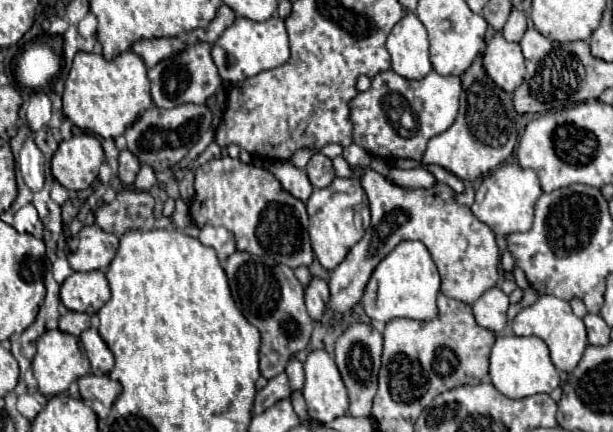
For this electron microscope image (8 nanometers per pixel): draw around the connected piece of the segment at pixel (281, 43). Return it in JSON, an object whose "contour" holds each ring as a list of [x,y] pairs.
{"contour":[[[236,18],[230,28],[222,32],[222,36],[212,44],[212,60],[218,68],[218,74],[224,84],[234,84],[256,76],[260,72],[282,66],[290,58],[288,34],[284,28],[284,20],[270,18],[266,22],[252,22],[248,18]]]}

